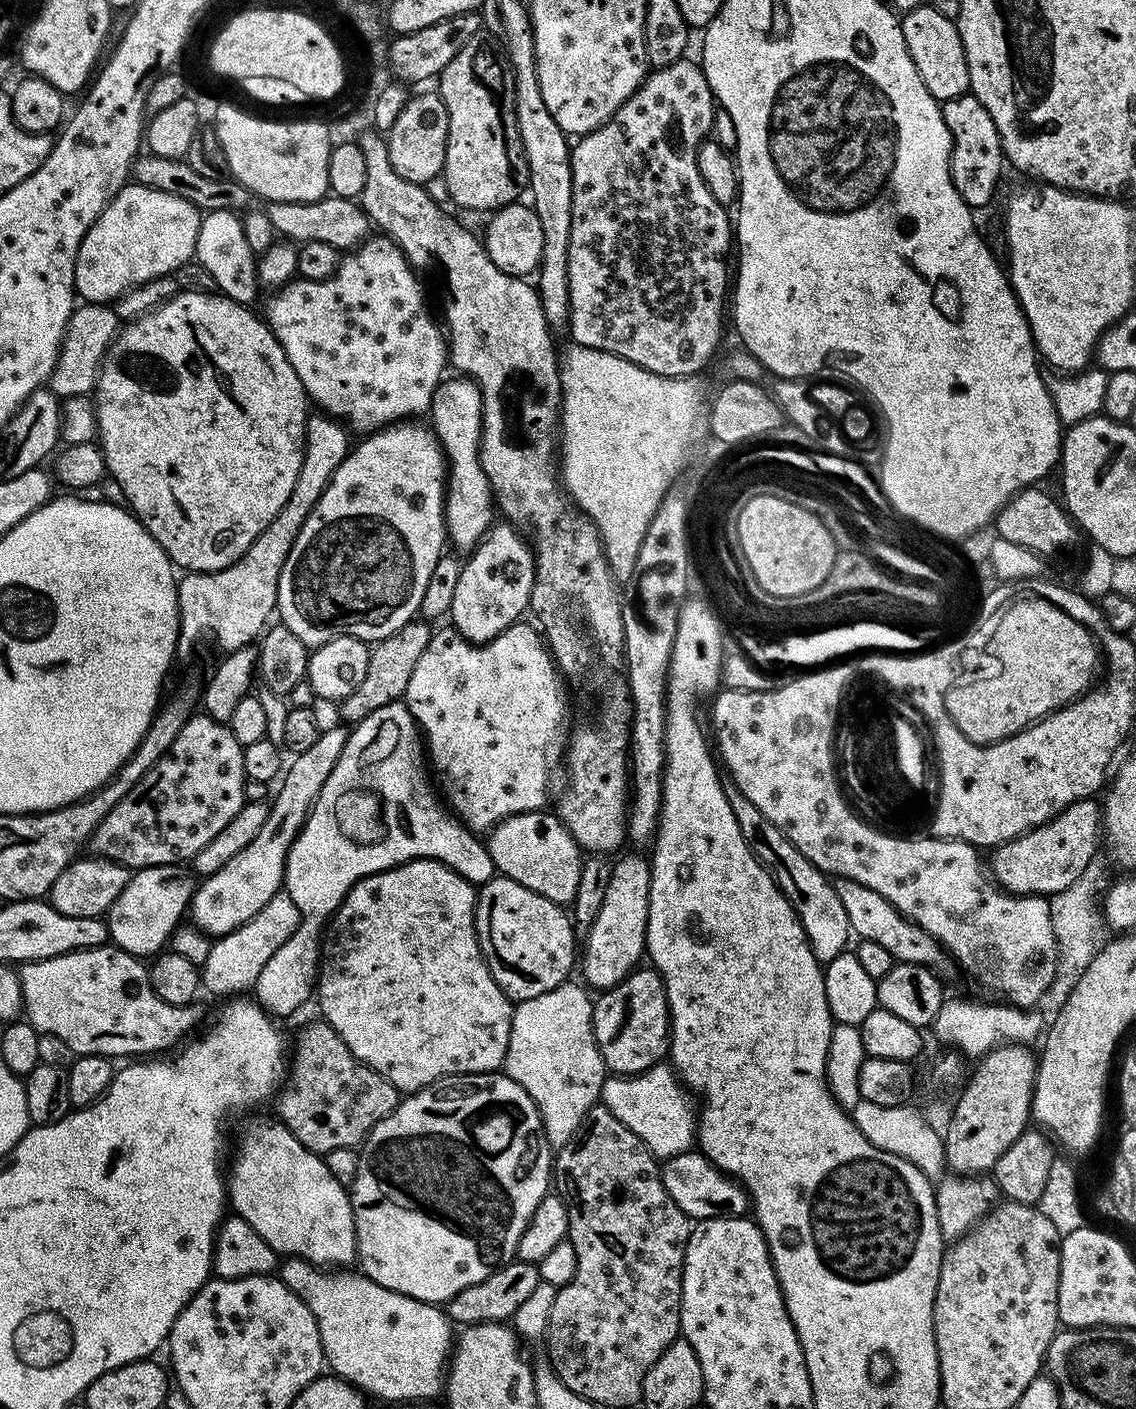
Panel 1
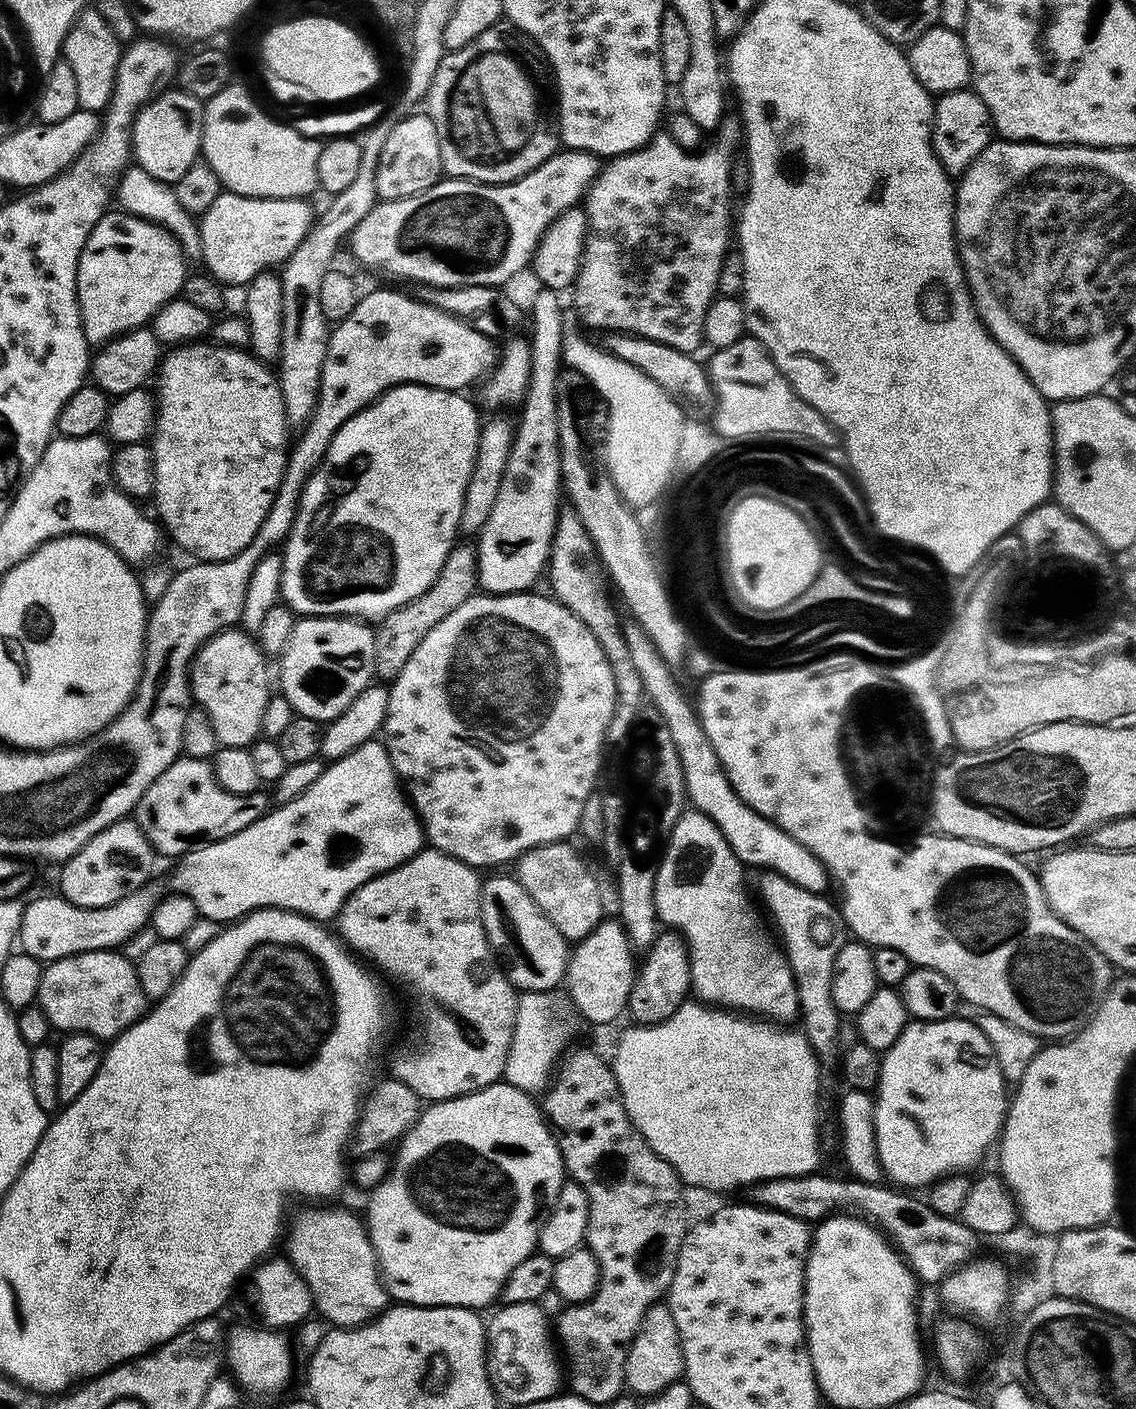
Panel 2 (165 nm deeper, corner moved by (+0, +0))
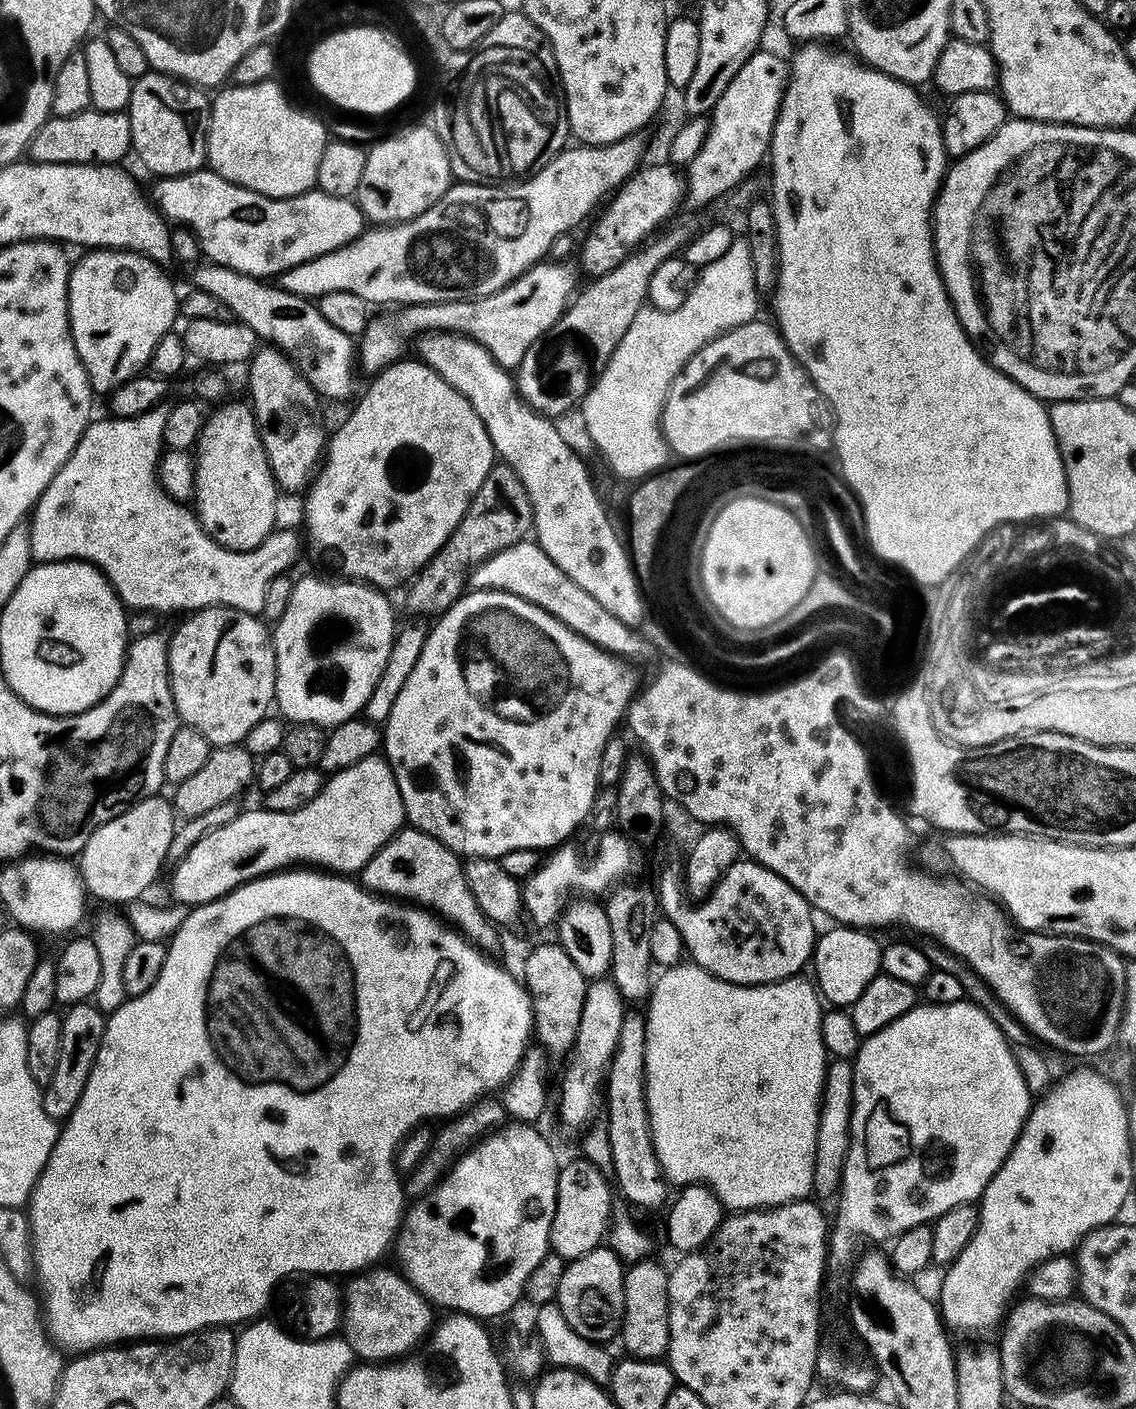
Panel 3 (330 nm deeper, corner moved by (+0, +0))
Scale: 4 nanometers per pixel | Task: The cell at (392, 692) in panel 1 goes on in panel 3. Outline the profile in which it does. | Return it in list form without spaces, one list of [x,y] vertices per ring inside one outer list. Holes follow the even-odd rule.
[[[493,464],[482,486],[478,486],[462,522],[458,522],[458,526],[447,542],[436,551],[432,561],[425,564],[415,579],[407,585],[409,588],[408,597],[404,600],[405,606],[416,616],[439,617],[455,600],[460,599],[473,567],[495,552],[523,543],[533,531],[532,524],[532,503],[521,479],[508,464]]]

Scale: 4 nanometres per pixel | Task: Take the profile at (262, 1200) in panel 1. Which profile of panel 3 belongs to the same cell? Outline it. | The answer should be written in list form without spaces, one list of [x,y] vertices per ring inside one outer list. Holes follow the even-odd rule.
[[[373,1266],[353,1275],[346,1284],[342,1338],[352,1347],[353,1357],[364,1362],[396,1362],[425,1343],[434,1327],[433,1305],[407,1276]]]

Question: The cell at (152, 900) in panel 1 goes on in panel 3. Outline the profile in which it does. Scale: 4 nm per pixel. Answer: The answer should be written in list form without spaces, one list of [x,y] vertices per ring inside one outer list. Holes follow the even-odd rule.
[[[379,755],[367,756],[362,762],[358,762],[349,768],[343,768],[340,772],[331,773],[331,776],[325,781],[324,787],[315,796],[305,808],[299,808],[293,812],[270,812],[261,810],[261,812],[244,812],[241,811],[234,817],[232,822],[225,825],[218,826],[212,832],[208,832],[201,837],[199,842],[189,850],[180,862],[172,868],[172,888],[176,891],[175,899],[185,906],[195,906],[198,904],[209,904],[211,900],[218,900],[227,892],[233,892],[235,888],[239,888],[241,884],[255,880],[261,876],[269,875],[277,870],[288,870],[293,866],[319,866],[324,870],[331,870],[336,874],[356,874],[363,869],[364,865],[371,860],[372,856],[378,851],[383,844],[388,843],[397,832],[405,827],[406,817],[404,815],[404,803],[402,802],[402,794],[398,790],[398,782],[394,778],[392,768],[387,760],[381,758]]]

